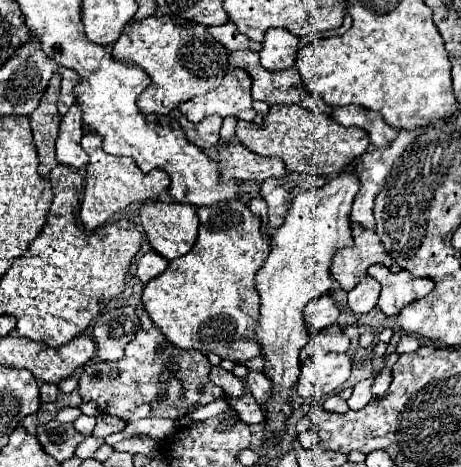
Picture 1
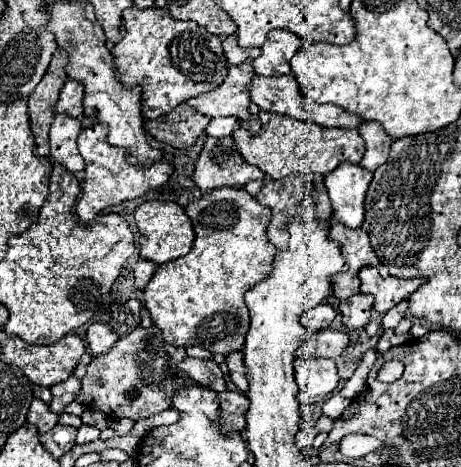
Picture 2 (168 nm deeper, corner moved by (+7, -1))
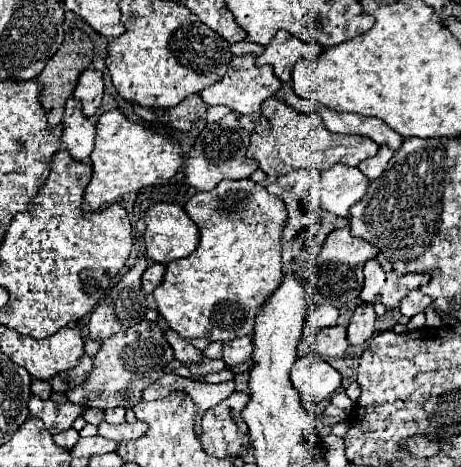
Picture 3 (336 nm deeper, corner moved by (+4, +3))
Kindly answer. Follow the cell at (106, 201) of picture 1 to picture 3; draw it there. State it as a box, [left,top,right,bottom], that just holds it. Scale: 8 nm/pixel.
[84,110,184,210]

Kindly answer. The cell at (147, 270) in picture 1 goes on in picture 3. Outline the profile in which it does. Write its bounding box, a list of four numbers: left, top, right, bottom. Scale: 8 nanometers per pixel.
[142,262,164,294]

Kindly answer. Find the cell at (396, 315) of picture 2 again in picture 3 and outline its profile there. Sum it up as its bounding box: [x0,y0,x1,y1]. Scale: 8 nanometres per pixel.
[400,290,432,318]

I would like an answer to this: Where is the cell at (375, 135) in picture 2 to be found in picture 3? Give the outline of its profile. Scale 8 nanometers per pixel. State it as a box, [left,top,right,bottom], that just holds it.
[358,146,394,180]

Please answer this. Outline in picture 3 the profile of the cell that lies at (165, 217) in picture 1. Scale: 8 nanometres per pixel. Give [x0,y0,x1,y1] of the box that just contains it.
[146,204,200,264]

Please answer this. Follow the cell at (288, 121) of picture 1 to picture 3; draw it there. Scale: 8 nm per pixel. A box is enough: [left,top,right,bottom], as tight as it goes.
[246,96,380,176]

